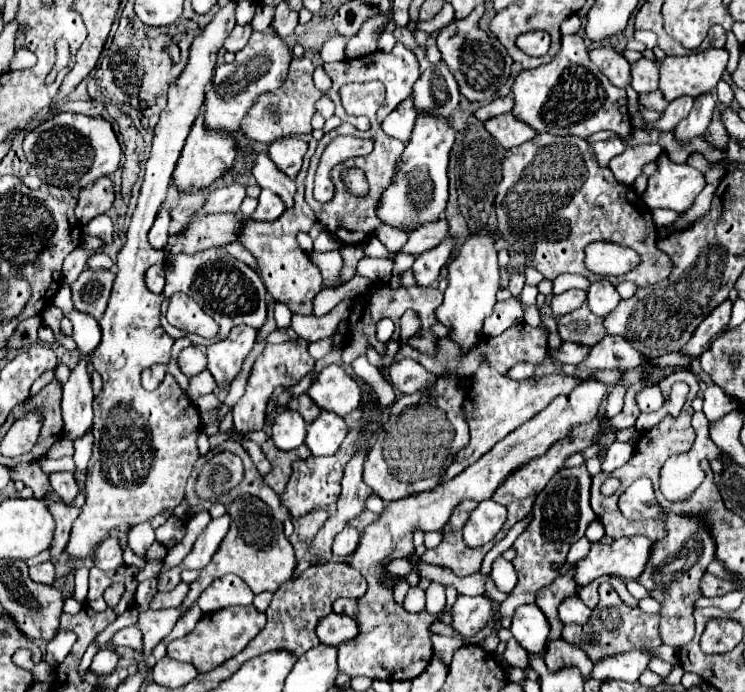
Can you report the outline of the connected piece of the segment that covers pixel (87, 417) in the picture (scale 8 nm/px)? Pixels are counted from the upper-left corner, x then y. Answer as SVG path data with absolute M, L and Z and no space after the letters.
M86 360L72 370L70 380L64 384L62 394L62 420L64 420L64 438L76 440L82 438L92 426L92 386L90 374L86 370Z

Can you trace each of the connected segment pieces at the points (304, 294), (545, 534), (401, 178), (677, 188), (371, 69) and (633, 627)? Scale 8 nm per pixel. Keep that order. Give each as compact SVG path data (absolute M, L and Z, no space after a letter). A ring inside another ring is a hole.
M304 158L304 164L296 176L298 192L294 196L294 206L288 208L278 220L274 222L258 222L258 220L246 220L246 224L240 228L238 242L252 252L252 256L258 260L260 266L260 278L266 284L266 290L272 294L274 300L284 302L294 314L310 314L312 312L312 300L314 296L322 290L322 280L320 280L320 270L312 264L310 256L300 248L296 236L300 232L310 232L314 226L314 216L312 210L308 208L304 200L304 178L308 170L310 158Z
M560 470L556 480L550 480L542 496L538 496L534 504L534 520L532 524L518 536L514 542L516 558L512 560L512 566L518 574L516 588L508 594L504 602L500 602L500 616L512 616L514 610L522 604L532 604L536 598L536 592L544 586L548 586L560 572L560 568L566 562L566 554L570 546L584 536L588 524L596 520L596 514L590 508L590 480L580 478L578 474L570 470ZM564 472L564 476L562 476ZM558 490L558 492L556 492Z
M418 116L412 136L396 164L396 174L380 196L376 216L394 228L414 230L422 224L436 222L444 216L448 202L448 152L454 144L454 130L448 120L436 120L436 116Z
M662 152L656 162L658 170L648 178L648 188L642 194L642 200L650 210L670 208L682 214L704 190L704 174L696 172L694 168L688 168L688 164L670 162L666 152Z
M396 44L392 48L392 52L372 52L368 56L360 56L360 58L352 58L352 60L342 60L342 62L330 62L324 64L326 74L332 78L332 88L328 88L324 92L324 96L328 96L334 104L336 110L340 110L340 98L338 98L338 88L340 84L348 84L348 82L368 82L368 80L380 80L386 86L386 102L380 106L378 110L378 122L382 122L394 108L396 104L400 104L400 100L406 100L412 92L412 84L418 80L420 72L418 72L418 62L416 56L412 54L412 50L408 50L404 44Z
M610 584L600 586L600 602L592 610L590 618L584 624L564 624L562 628L562 638L578 644L586 656L596 662L600 656L610 656L616 652L630 652L630 650L644 650L644 648L658 648L662 644L660 632L660 614L646 614L640 608L630 608L626 606L620 596L614 592Z

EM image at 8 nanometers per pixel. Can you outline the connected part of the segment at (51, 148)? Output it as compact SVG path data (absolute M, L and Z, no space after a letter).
M60 112L36 126L32 132L26 134L22 148L26 160L44 184L70 190L80 190L94 180L116 172L122 154L118 138L108 120L104 120L102 116L90 118L74 112Z

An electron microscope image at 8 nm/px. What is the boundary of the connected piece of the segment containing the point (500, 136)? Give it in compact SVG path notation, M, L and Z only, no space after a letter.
M500 114L484 122L484 128L500 142L502 148L514 148L532 140L532 128L520 124L512 114Z

